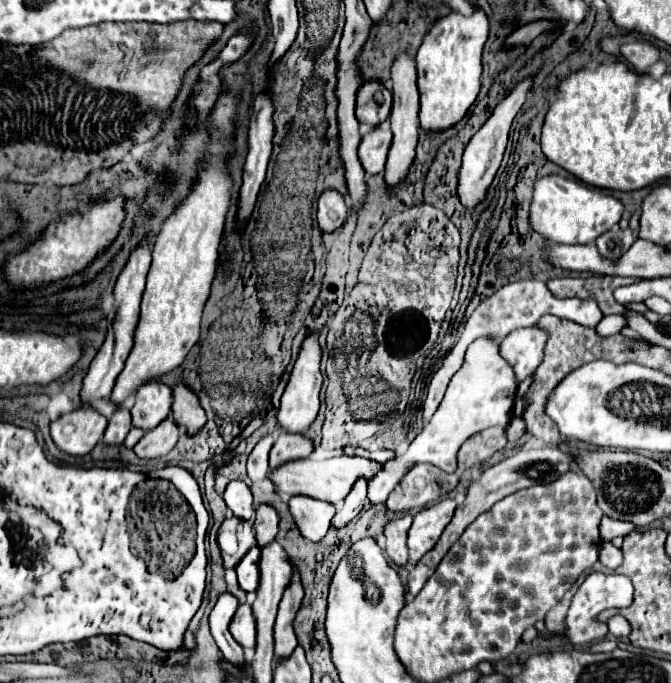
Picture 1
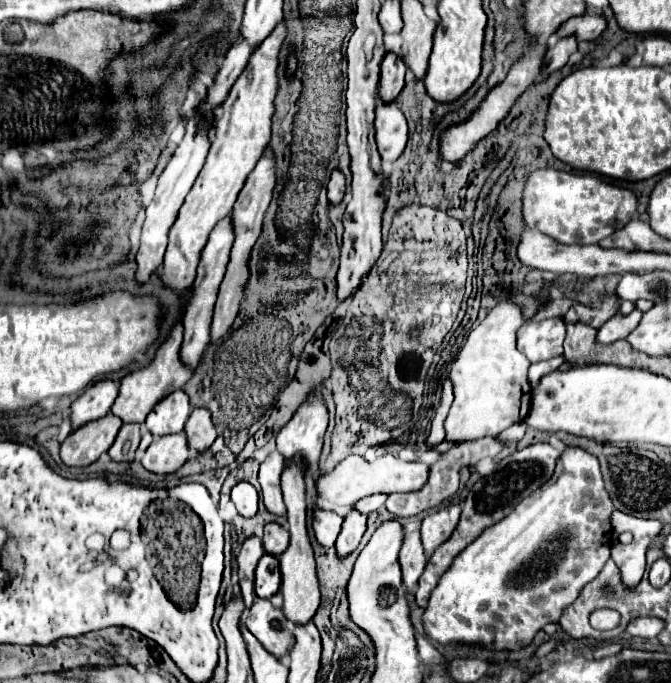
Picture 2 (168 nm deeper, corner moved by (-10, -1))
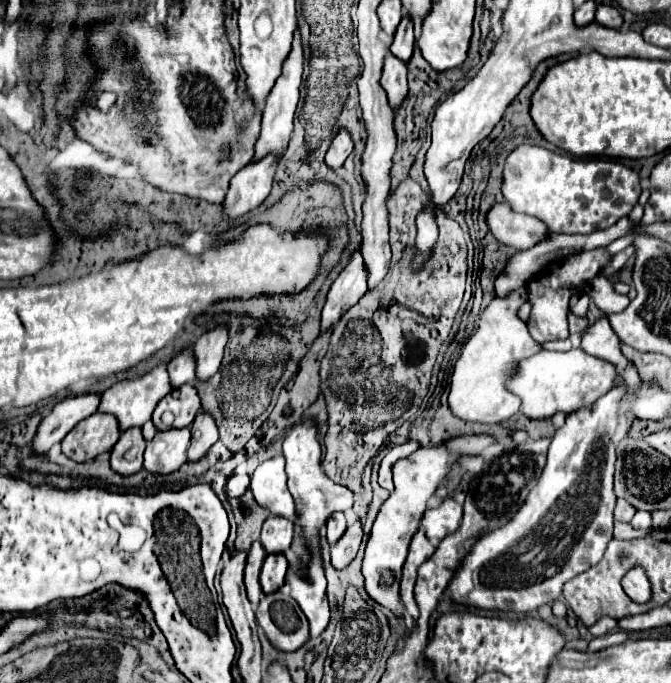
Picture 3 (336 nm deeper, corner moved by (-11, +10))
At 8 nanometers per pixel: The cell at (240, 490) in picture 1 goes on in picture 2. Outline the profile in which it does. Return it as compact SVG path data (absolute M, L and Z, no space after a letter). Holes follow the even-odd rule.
M238 482L232 488L232 502L244 518L252 518L258 512L258 492L250 482Z

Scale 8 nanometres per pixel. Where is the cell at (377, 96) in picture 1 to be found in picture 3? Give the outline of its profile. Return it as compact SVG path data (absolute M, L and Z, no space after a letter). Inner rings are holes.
M403 15L403 19L401 19L397 31L395 31L395 39L393 39L393 45L389 47L389 51L395 53L399 59L409 61L409 57L411 57L411 53L413 53L413 45L415 45L413 21Z

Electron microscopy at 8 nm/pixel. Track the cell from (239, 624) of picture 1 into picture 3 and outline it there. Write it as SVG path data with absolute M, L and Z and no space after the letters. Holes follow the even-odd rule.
M281 591L263 597L257 609L257 619L269 643L279 651L297 651L309 639L307 617L295 599Z

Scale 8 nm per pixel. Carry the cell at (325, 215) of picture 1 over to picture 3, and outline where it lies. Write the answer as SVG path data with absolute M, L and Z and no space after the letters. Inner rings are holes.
M339 129L337 135L333 137L327 155L325 155L325 163L331 169L339 169L343 165L343 161L349 157L349 153L353 151L353 139L351 133L347 129Z

